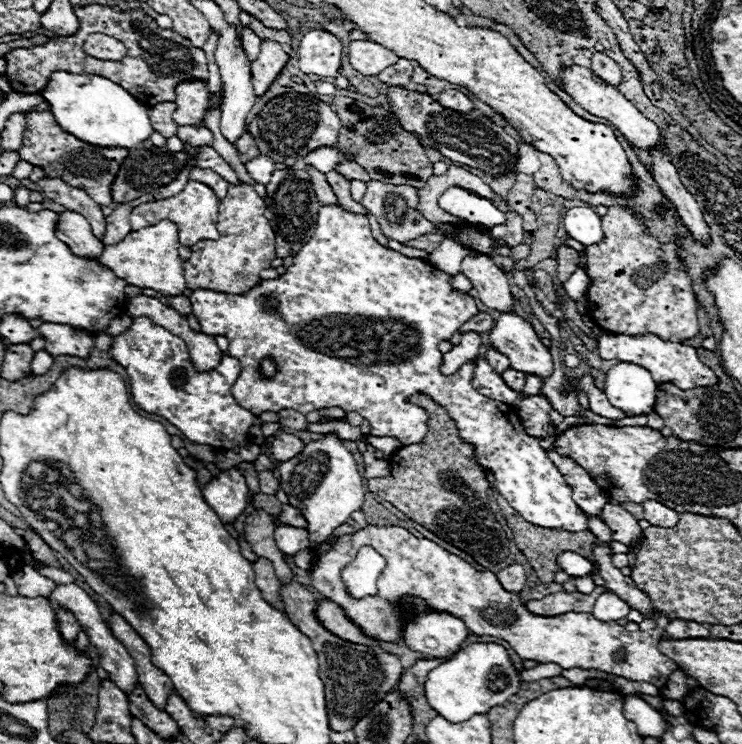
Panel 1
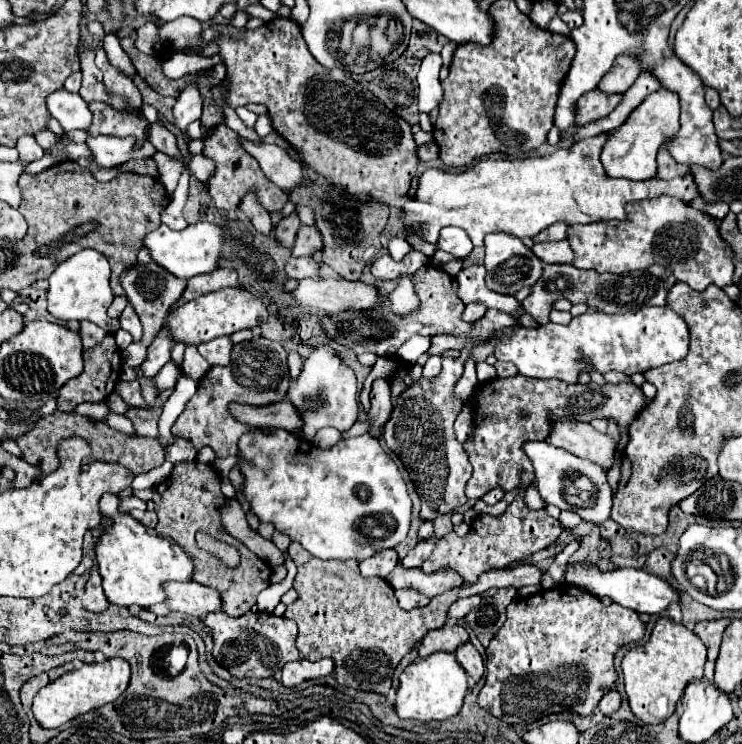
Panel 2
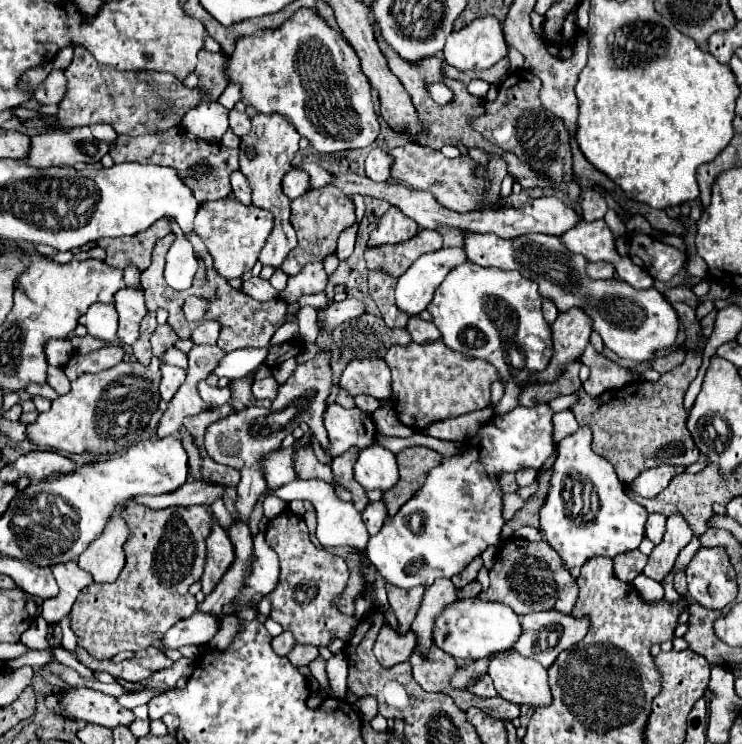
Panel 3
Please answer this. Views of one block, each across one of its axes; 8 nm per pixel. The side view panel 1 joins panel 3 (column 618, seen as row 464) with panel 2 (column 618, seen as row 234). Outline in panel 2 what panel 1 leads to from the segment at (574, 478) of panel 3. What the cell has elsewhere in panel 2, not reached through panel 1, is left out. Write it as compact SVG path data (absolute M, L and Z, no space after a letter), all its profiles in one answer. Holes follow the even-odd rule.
M648 306L636 312L624 312L624 314L604 314L600 310L590 310L586 314L574 316L570 324L560 326L560 324L540 324L536 328L500 328L492 332L492 340L496 342L494 346L494 356L496 360L502 362L512 362L518 368L518 374L528 376L528 378L556 378L568 384L578 382L580 372L600 372L606 374L610 370L614 372L624 372L628 376L640 372L644 374L650 368L658 368L666 362L678 362L684 360L688 354L688 344L690 344L690 334L688 334L688 324L682 316L678 316L670 306Z

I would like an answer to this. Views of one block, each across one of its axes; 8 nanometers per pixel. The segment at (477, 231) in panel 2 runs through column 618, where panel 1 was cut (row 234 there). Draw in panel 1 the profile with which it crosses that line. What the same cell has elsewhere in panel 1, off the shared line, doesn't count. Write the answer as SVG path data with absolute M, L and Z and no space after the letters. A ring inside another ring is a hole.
M188 180L188 184L184 186L184 190L180 194L170 196L166 200L146 202L146 204L140 204L140 206L132 208L132 212L130 212L130 224L132 224L132 230L140 230L140 228L152 226L152 224L156 224L160 220L172 220L178 226L180 244L182 246L192 246L198 240L216 240L220 236L218 230L216 230L218 204L220 204L220 200L212 192L212 188L208 188L206 184Z

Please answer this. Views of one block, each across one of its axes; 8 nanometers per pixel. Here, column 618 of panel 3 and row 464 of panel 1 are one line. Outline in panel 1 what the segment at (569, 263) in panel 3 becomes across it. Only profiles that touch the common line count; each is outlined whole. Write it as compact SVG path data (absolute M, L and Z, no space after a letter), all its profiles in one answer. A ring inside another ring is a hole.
M324 434L320 440L304 444L304 450L288 462L278 464L282 490L288 494L288 504L298 508L312 526L312 542L326 540L346 518L364 504L362 476L352 452L344 446L338 434Z

